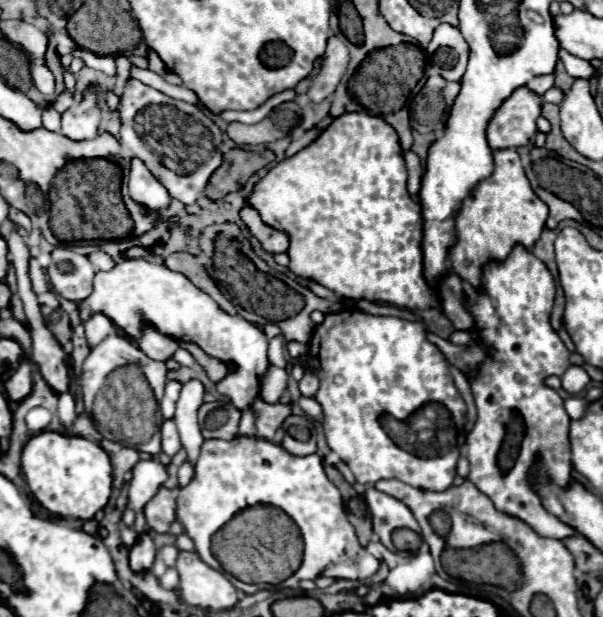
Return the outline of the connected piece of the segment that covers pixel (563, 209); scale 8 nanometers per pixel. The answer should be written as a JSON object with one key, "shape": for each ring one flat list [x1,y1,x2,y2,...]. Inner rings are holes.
{"shape":[[533,179,533,189,535,189,535,193,537,193,537,195,547,203,547,207,549,207,549,219,547,219,547,227,549,227,549,229,555,229,555,227,557,227,561,221,565,221,565,219,575,219,575,221,581,221,581,223,585,222,583,215,581,215,571,203,555,197,553,193,549,193,549,191,543,189,541,185,537,185,535,179]]}

